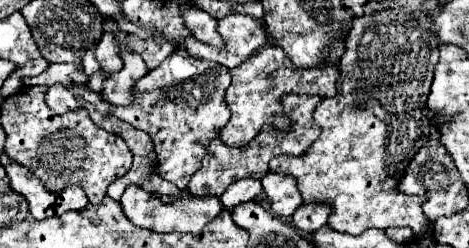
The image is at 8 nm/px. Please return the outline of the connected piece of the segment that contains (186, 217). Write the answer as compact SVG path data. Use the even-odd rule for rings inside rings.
M129 186L121 198L121 206L123 206L123 212L125 216L135 222L139 228L149 228L149 230L155 230L155 232L201 232L201 228L207 224L207 220L213 220L219 210L223 208L219 198L207 194L207 196L191 196L191 194L185 194L177 200L169 200L169 202L163 202L159 200L155 194L149 194L145 192L143 188L139 186Z

